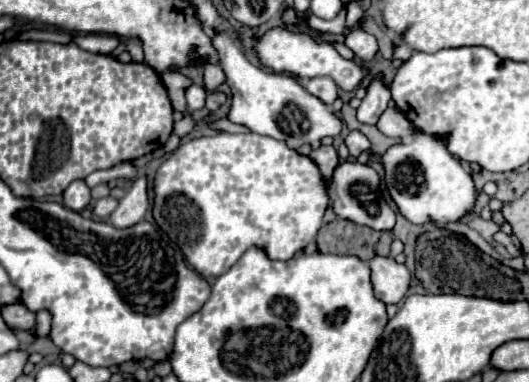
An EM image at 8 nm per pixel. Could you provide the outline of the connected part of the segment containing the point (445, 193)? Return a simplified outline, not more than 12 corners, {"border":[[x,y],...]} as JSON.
{"border":[[413,132],[383,158],[413,224],[455,222],[475,184],[445,136]]}

